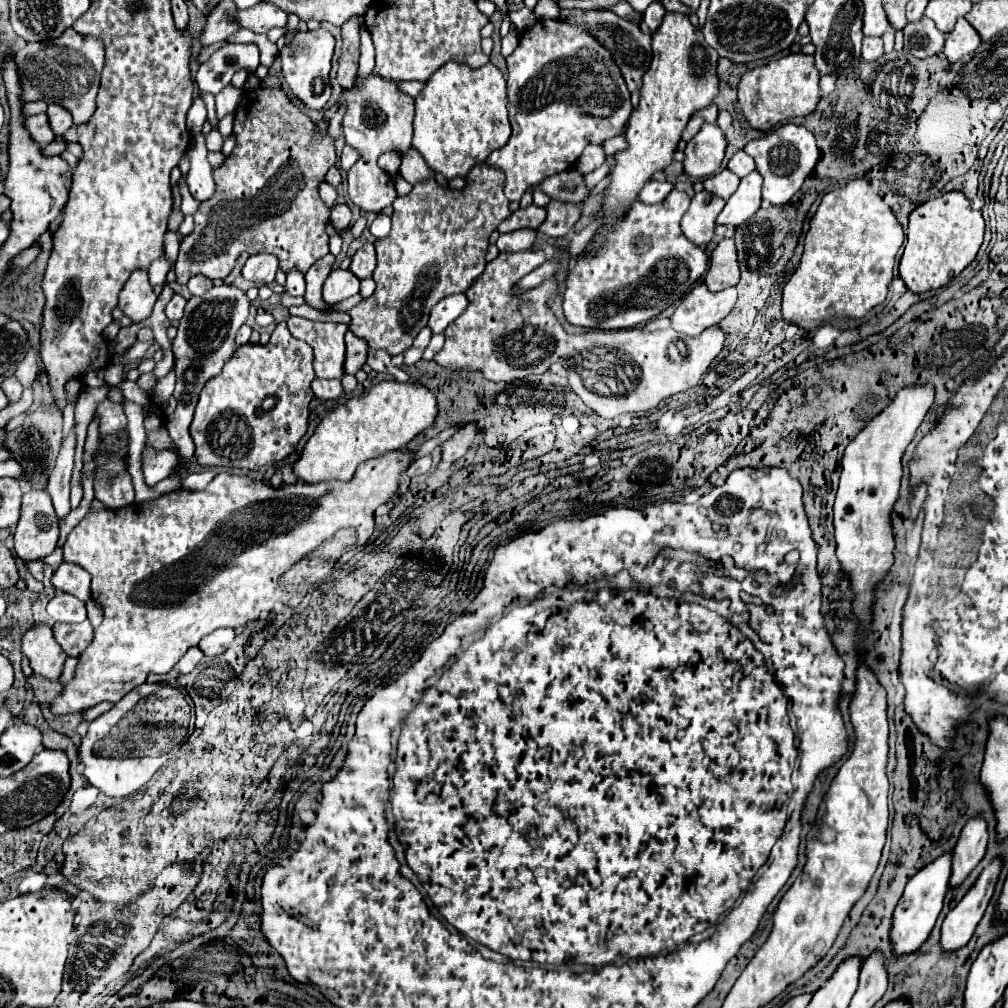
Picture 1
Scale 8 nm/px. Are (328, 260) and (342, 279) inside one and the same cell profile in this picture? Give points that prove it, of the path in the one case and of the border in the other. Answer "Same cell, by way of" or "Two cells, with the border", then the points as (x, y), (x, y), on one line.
Two cells, with the border (332, 305), (328, 304), (323, 299), (322, 288), (324, 282), (326, 281), (326, 278), (328, 278), (330, 272), (332, 272), (332, 270), (334, 269)

